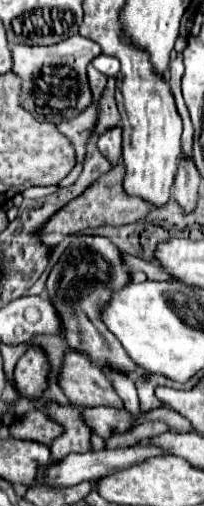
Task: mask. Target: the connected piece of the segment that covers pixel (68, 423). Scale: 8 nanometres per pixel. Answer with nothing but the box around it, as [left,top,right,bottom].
[47,403,91,463]

